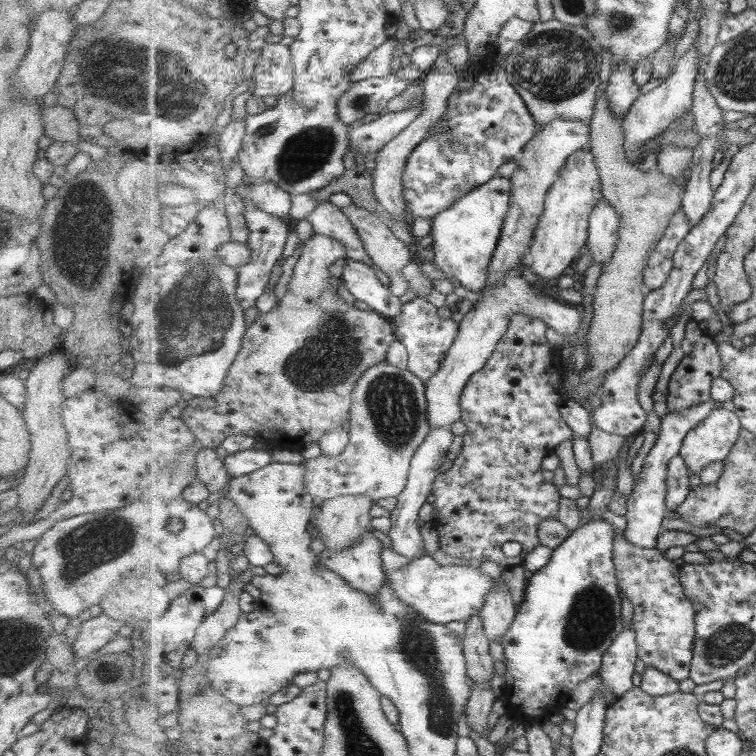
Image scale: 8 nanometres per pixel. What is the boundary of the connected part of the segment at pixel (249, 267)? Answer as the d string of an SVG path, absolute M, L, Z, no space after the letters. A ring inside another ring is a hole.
M243 197L241 200L244 204L244 220L249 230L247 244L252 250L252 261L238 269L238 294L236 295L239 304L247 310L251 306L256 306L259 298L266 293L265 288L267 288L267 284L271 280L271 272L275 270L275 266L277 266L285 246L287 246L287 236L293 229L292 225L283 222L278 216L269 214L257 206L253 199Z

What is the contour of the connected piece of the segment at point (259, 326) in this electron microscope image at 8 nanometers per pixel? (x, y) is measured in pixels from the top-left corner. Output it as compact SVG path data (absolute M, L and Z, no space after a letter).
M315 233L305 242L285 296L276 309L257 317L247 329L242 350L229 369L219 394L203 398L191 396L177 411L202 447L219 448L226 438L237 434L252 436L274 450L300 451L311 442L319 442L332 430L350 428L354 390L370 368L386 361L397 334L392 320L375 311L359 310L334 292L334 277L329 268L345 256L346 246L330 236Z

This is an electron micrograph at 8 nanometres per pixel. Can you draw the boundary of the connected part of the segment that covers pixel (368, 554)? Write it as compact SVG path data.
M369 527L369 532L363 534L355 546L349 546L341 552L325 549L320 554L319 561L327 566L327 570L333 570L345 578L351 588L374 597L379 596L387 581L387 572L381 558L381 552L385 548L383 542L379 542L375 536L374 528Z

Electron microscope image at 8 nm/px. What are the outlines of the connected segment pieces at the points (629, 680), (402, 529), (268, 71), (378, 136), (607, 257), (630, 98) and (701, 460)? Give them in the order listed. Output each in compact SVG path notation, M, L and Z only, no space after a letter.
M620 589L624 629L603 657L600 676L604 686L609 686L616 696L627 694L633 687L635 664L639 658L637 631L634 627L635 605Z
M442 426L432 429L426 441L418 448L418 452L412 460L410 470L410 481L406 489L398 496L398 508L391 513L390 520L392 526L390 528L390 538L392 540L392 550L413 561L413 558L421 558L421 552L425 551L425 542L421 538L419 532L419 510L423 508L423 504L427 503L427 498L431 496L436 478L440 475L439 470L445 464L445 460L449 457L451 444L455 440L455 434L451 432L449 426Z
M267 44L261 48L253 72L254 94L257 97L275 96L281 98L294 88L295 66L291 46Z
M421 102L419 106L409 108L407 111L387 113L386 115L379 116L379 118L374 121L353 127L350 132L350 150L353 150L354 153L359 152L365 156L369 154L369 152L377 154L388 142L398 137L417 117L421 116L421 114L423 114L423 108L424 102Z
M602 198L591 213L590 237L586 244L592 262L601 264L601 268L611 262L621 235L619 214L610 204L611 202L607 202L606 198Z
M625 63L612 67L612 76L609 78L606 92L611 112L617 118L624 118L642 96L634 79L634 70Z
M715 408L687 433L680 455L687 461L690 471L700 474L712 462L727 460L742 429L735 411Z

